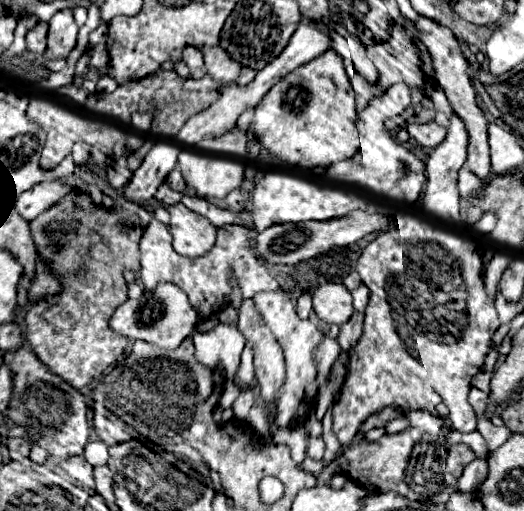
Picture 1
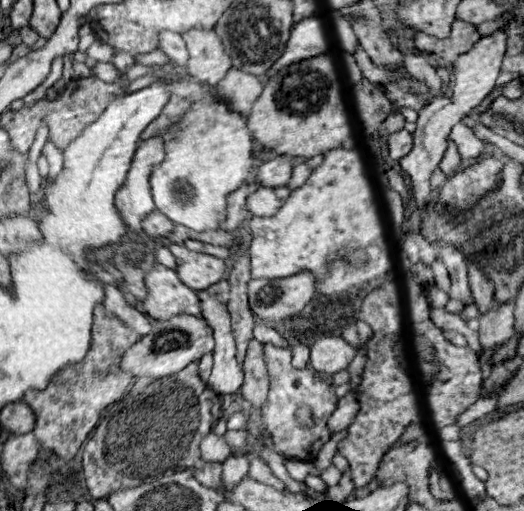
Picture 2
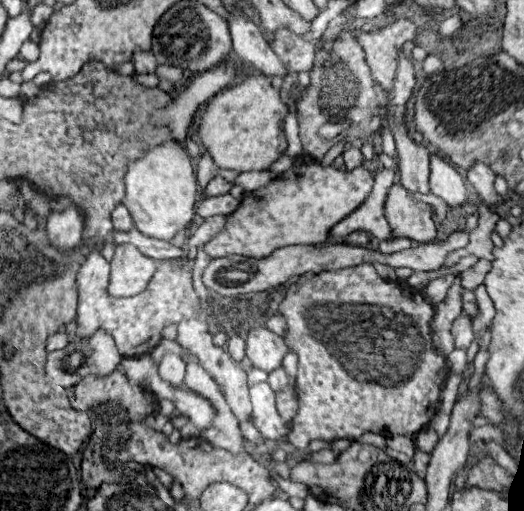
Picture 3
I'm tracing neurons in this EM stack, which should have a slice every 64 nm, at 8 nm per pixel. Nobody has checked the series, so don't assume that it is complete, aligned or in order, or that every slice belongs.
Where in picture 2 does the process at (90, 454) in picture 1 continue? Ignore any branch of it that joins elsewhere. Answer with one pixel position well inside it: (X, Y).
(102, 510)

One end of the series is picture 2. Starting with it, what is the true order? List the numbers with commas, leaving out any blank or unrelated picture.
2, 1, 3

